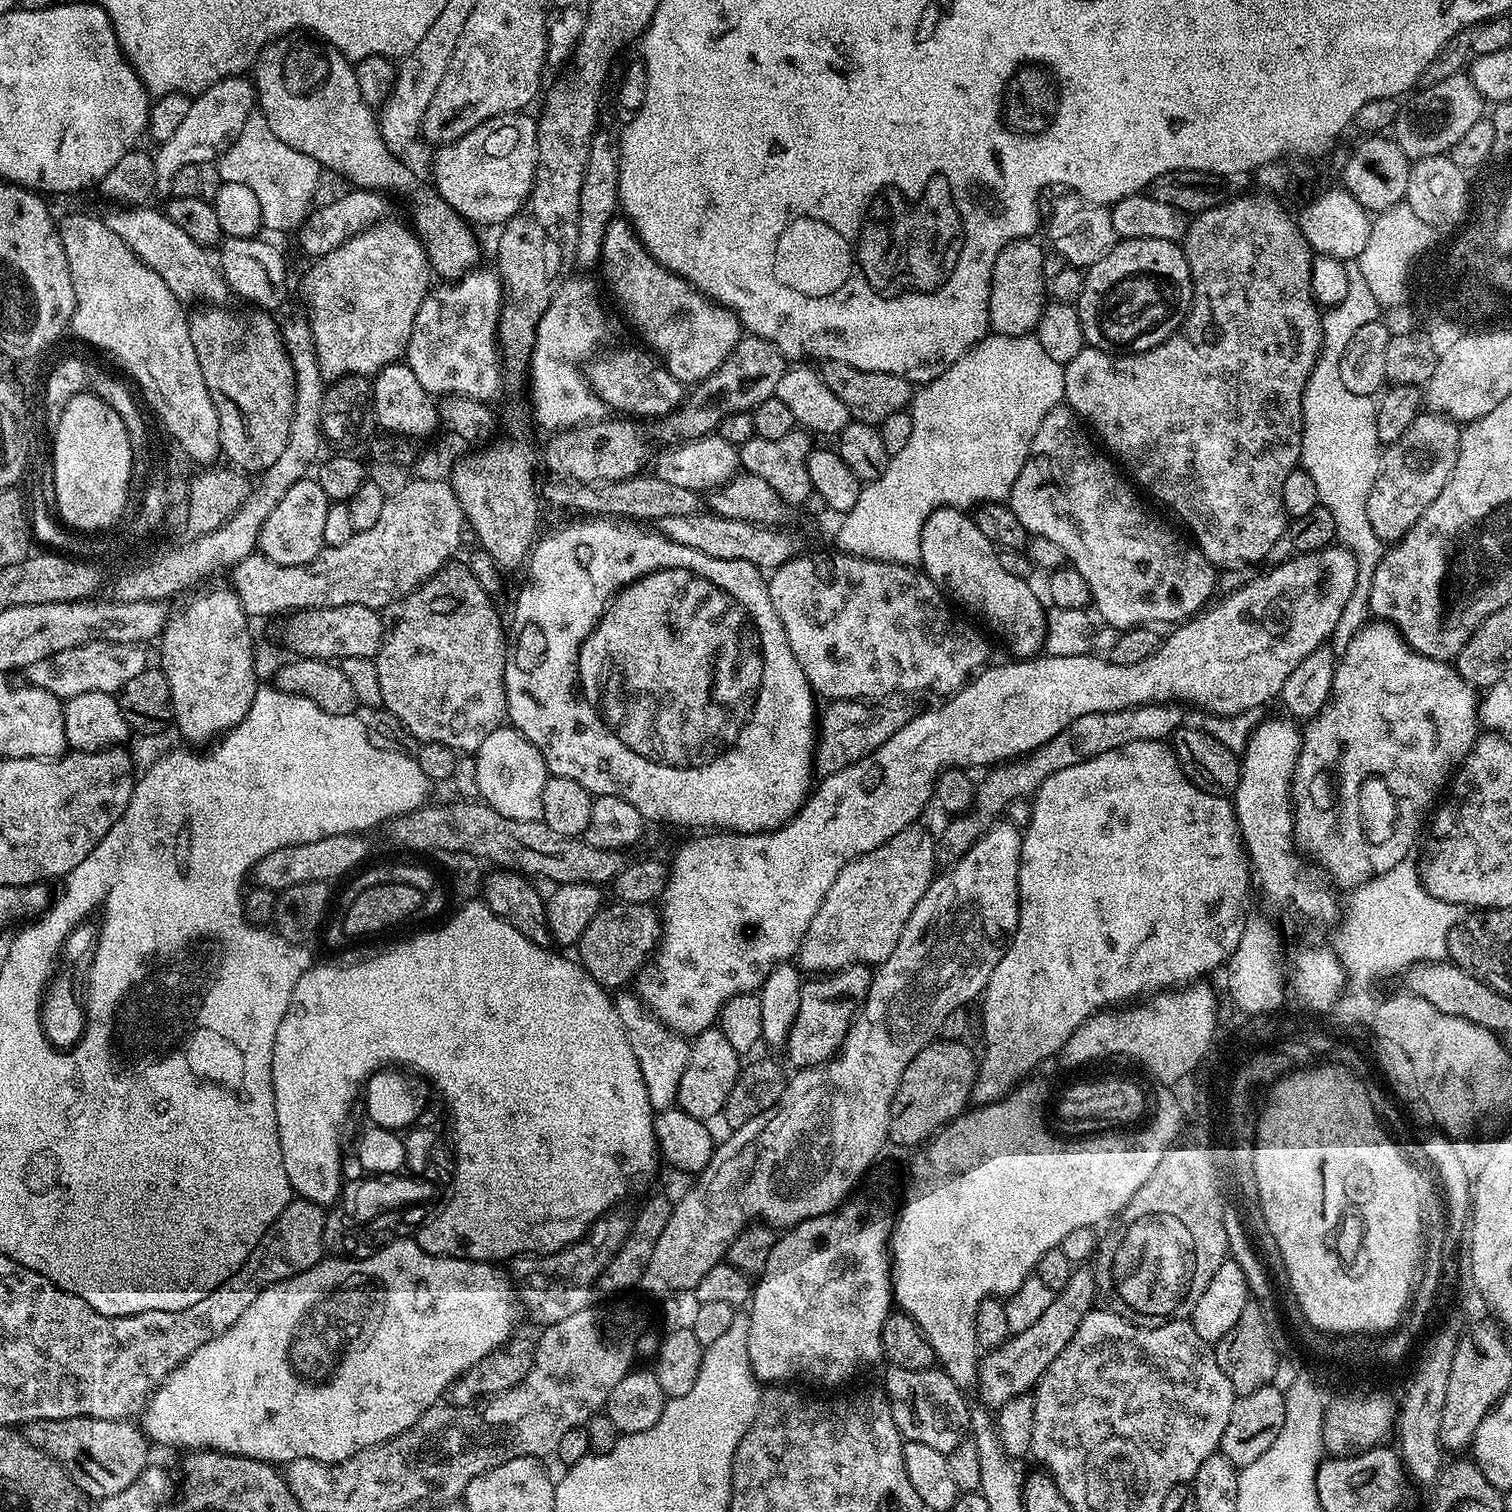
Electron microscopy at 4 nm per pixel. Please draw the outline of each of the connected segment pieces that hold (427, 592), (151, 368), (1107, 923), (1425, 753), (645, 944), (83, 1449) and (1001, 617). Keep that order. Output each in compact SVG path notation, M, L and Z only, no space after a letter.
M450 562L438 574L434 574L422 586L418 586L408 596L403 596L394 604L389 604L386 609L386 623L384 626L384 638L380 647L374 653L376 669L378 670L378 683L382 685L382 705L411 736L425 744L441 744L455 748L460 754L474 754L490 738L495 728L501 727L508 720L508 703L506 702L506 686L504 675L506 674L506 658L508 657L508 645L506 643L506 628L500 625L500 618L492 606L493 597L475 581L474 574L463 563Z
M72 212L58 224L62 246L70 266L70 280L76 282L76 328L81 336L116 349L132 370L131 379L147 389L158 414L164 413L172 432L184 441L193 456L211 459L216 452L218 414L202 378L202 366L194 350L185 305L110 230L107 219Z
M1164 740L1130 742L1114 750L1092 756L1066 770L1058 770L1042 782L1032 800L1032 817L1027 828L1023 829L1020 841L1020 917L1016 932L1012 935L1002 962L994 966L988 984L984 987L984 1056L978 1060L978 1075L972 1087L971 1103L979 1106L993 1104L1008 1095L1017 1084L1031 1077L1032 1072L1043 1060L1063 1049L1064 1043L1072 1037L1074 1030L1082 1026L1089 1016L1113 1006L1124 1006L1136 1002L1139 996L1151 997L1177 986L1188 986L1199 976L1212 972L1232 957L1246 923L1244 907L1248 904L1248 884L1250 888L1250 865L1240 827L1236 821L1233 801L1227 796L1206 794L1182 770L1171 743Z
M1387 622L1365 623L1364 627L1358 630L1358 634L1354 634L1350 646L1346 646L1346 654L1339 657L1338 663L1335 665L1331 699L1302 728L1300 757L1292 775L1294 835L1299 851L1308 858L1311 858L1316 852L1316 860L1321 864L1319 867L1325 873L1328 871L1332 875L1333 882L1341 884L1345 890L1359 888L1361 884L1370 882L1378 874L1386 874L1386 870L1398 866L1398 862L1409 859L1408 851L1411 850L1412 843L1415 842L1416 835L1420 832L1420 821L1423 820L1424 815L1426 815L1425 818L1429 815L1430 809L1437 803L1436 788L1442 787L1441 789L1443 789L1445 787L1444 772L1451 773L1454 766L1459 765L1462 758L1472 752L1473 741L1478 736L1476 728L1478 729L1479 724L1480 700L1477 689L1466 683L1456 673L1456 669L1451 663L1413 652L1410 645L1400 635L1399 629L1393 624Z
M612 902L609 908L601 907L590 926L586 926L578 945L579 963L605 990L620 988L649 963L660 943L661 931L660 913L652 904Z
M79 1416L78 1418L62 1418L61 1420L35 1420L22 1428L26 1442L30 1446L38 1446L38 1450L45 1452L54 1462L58 1462L68 1471L68 1476L79 1486L80 1491L93 1501L99 1502L119 1494L142 1474L144 1468L149 1467L148 1448L150 1441L144 1435L144 1429L139 1423L131 1419L126 1420L103 1420L102 1418L90 1418L89 1416Z
M939 508L928 515L922 526L919 567L957 605L981 616L983 627L1001 636L1013 657L1035 657L1045 647L1045 605L1040 605L1027 579L1002 570L997 553L996 545L978 530L967 511Z

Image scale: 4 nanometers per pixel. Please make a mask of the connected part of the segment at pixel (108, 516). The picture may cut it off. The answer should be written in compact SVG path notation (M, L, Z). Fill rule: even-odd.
M85 390L74 396L70 402L66 403L66 410L62 413L62 418L58 422L55 436L52 439L52 466L53 466L53 484L56 491L56 511L59 519L63 521L69 529L77 530L81 528L84 532L93 532L96 534L100 531L100 524L112 520L115 512L120 512L120 504L122 503L122 494L124 493L124 484L128 480L128 467L132 465L132 448L131 440L127 435L126 426L123 424L122 418L118 413L109 406L102 397L93 395L91 391Z

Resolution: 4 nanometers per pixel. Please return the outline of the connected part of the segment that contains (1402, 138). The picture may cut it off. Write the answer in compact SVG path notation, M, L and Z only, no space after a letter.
M1464 74L1442 78L1434 82L1434 86L1421 87L1419 91L1413 91L1403 101L1405 104L1401 103L1397 107L1390 129L1391 139L1396 141L1402 154L1406 154L1412 162L1451 153L1454 142L1458 142L1458 138L1462 138L1462 134L1466 134L1474 122L1482 119L1486 107L1484 97L1478 94L1472 81Z

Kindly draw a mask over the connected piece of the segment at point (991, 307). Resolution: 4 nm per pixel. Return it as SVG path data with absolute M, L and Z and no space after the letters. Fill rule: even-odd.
M1025 238L1011 240L1002 251L996 255L990 286L990 302L988 303L988 323L991 331L998 336L1026 336L1035 333L1036 324L1046 303L1046 281L1042 274L1043 247L1035 244L1035 239Z

